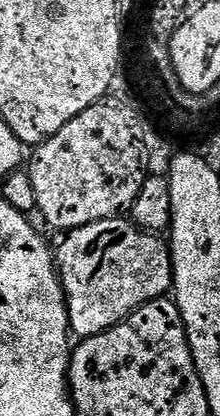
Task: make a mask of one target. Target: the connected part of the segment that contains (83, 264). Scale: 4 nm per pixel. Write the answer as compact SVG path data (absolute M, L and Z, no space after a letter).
M123 216L90 223L86 227L69 229L63 234L64 242L55 250L56 266L68 303L70 329L83 339L104 333L122 323L131 313L137 313L146 303L167 298L174 289L172 251L167 240L155 232L140 228L135 221Z

